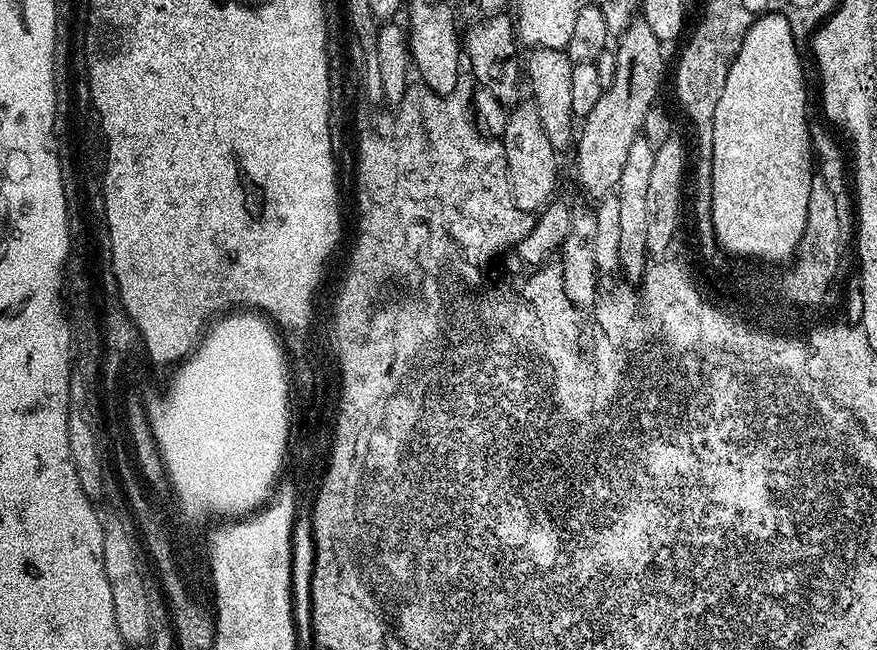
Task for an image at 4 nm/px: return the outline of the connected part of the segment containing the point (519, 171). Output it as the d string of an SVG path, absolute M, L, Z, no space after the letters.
M527 103L520 104L516 109L511 109L507 113L502 143L506 154L506 162L508 163L508 181L512 187L512 196L521 208L525 210L533 210L532 208L540 210L553 199L552 191L556 188L556 156L558 156L558 150L550 142L550 138L546 136L546 130L543 129L542 118L538 114L535 103Z

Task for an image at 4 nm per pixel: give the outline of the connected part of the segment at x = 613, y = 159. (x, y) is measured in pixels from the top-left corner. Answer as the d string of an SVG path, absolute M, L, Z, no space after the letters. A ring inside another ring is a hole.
M642 18L632 21L625 32L619 33L620 45L615 45L617 68L614 80L605 87L594 110L582 117L578 128L576 148L576 176L593 198L607 196L622 178L626 153L641 135L646 112L657 103L660 83L664 80L664 52L662 41L654 38L654 30Z

